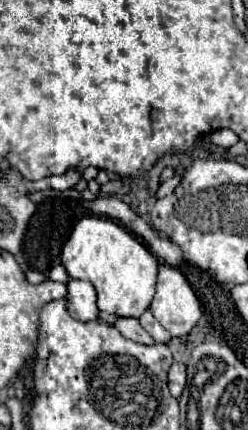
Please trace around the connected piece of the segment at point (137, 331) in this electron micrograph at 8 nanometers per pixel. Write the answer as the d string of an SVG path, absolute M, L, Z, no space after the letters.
M117 318L113 324L125 338L135 340L139 344L153 344L151 336L141 328L141 324L135 318Z

